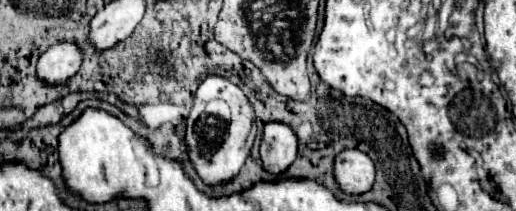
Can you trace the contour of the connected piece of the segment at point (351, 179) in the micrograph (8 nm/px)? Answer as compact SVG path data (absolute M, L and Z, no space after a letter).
M344 149L336 155L334 175L346 193L364 193L374 183L374 161L360 149Z

